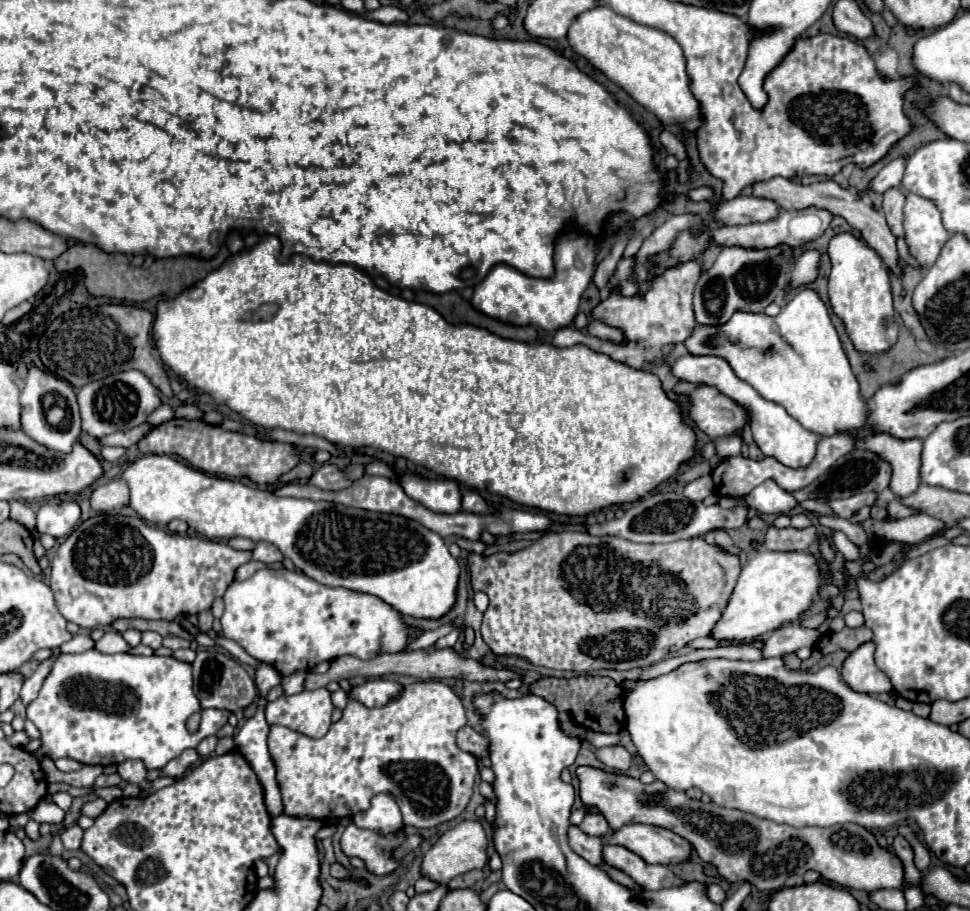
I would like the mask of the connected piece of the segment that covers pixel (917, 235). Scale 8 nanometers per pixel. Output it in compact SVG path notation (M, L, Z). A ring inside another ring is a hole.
M906 194L904 230L912 256L924 266L932 266L936 262L942 246L950 238L934 200L918 194Z

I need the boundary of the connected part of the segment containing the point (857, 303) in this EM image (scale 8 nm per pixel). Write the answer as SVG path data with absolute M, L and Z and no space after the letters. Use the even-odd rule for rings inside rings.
M842 232L830 240L828 256L832 264L830 280L828 280L828 296L832 310L846 324L846 332L854 344L862 352L884 352L896 342L898 324L894 322L894 304L892 304L892 288L890 274L880 258L880 254L870 248L862 238Z

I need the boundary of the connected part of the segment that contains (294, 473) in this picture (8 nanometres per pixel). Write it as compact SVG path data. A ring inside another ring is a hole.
M300 462L298 466L294 466L290 472L282 474L280 476L280 482L286 484L286 482L292 482L292 480L308 480L308 476L312 476L312 466L308 462Z

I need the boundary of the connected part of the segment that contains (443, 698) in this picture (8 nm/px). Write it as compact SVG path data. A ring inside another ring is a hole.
M420 680L402 688L400 696L392 698L380 708L366 708L364 704L350 700L344 714L334 722L326 736L308 738L286 726L270 726L268 748L276 762L276 778L282 792L284 812L294 818L336 820L354 816L370 806L370 798L376 794L390 794L396 798L404 826L432 828L448 822L464 812L472 798L478 760L456 746L456 732L466 726L466 714L460 698L454 690L440 680Z

